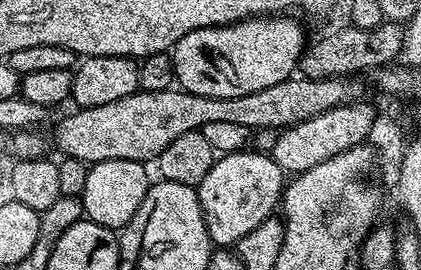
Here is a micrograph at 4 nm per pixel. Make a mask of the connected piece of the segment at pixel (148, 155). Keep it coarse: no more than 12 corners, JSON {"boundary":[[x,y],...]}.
{"boundary":[[353,76],[233,100],[173,86],[76,108],[56,128],[88,166],[155,161],[206,122],[283,130],[365,99]]}

